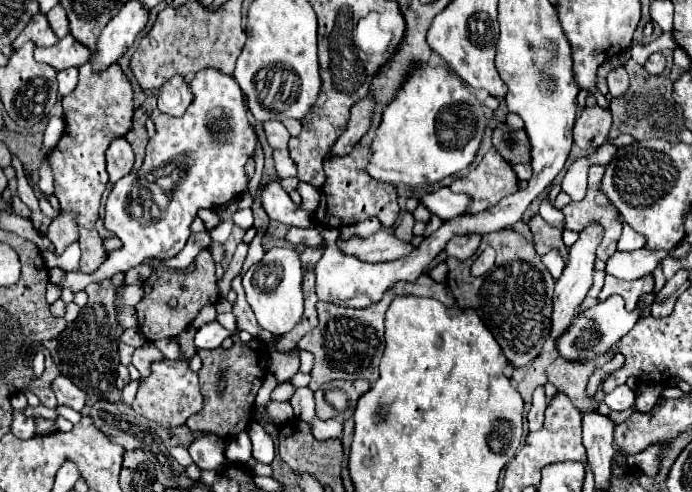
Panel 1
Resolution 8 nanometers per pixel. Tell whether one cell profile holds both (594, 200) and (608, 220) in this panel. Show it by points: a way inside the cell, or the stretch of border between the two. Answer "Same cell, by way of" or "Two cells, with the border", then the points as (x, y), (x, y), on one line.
Same cell, by way of (599, 211)

